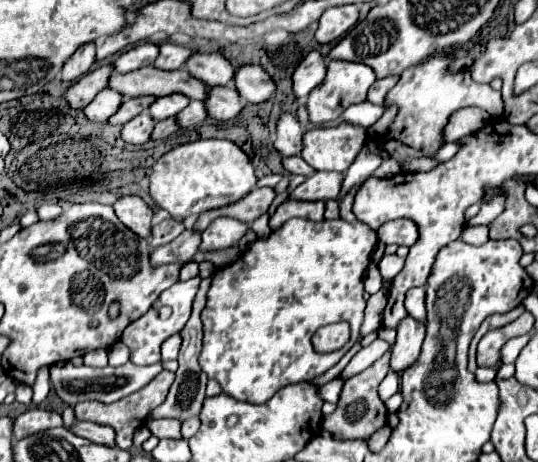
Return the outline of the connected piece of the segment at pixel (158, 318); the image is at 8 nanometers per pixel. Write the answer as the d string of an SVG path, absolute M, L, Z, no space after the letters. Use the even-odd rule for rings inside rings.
M195 276L187 282L175 282L173 286L169 286L167 290L161 292L161 296L157 298L157 302L153 302L153 306L141 316L137 318L135 322L131 322L125 330L123 330L123 336L121 336L121 342L129 348L131 352L131 362L133 364L139 364L139 366L149 366L149 364L157 364L161 362L161 352L159 352L159 346L165 338L169 338L171 334L179 332L189 316L191 316L191 306L193 306L193 300L195 300L195 294L199 290L199 282L201 282L201 276Z

